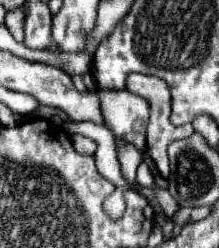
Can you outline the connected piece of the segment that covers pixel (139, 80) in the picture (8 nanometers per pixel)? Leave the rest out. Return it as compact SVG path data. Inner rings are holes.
M130 74L126 88L132 94L144 96L150 102L150 124L148 124L148 154L156 162L160 174L166 178L168 168L168 156L166 148L170 142L188 138L194 130L192 126L180 126L176 128L170 122L170 90L164 80L158 76L146 76L146 74Z

